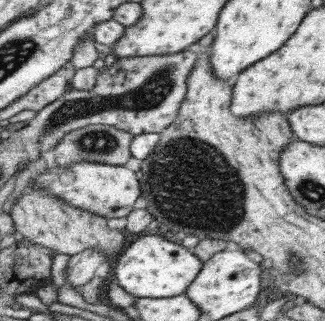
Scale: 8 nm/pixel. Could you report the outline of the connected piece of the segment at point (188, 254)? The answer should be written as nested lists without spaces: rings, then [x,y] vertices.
[[[160,233],[140,236],[134,240],[114,269],[115,280],[136,298],[162,299],[186,294],[190,285],[199,277],[204,263],[190,249],[182,247],[179,241],[168,241]]]

